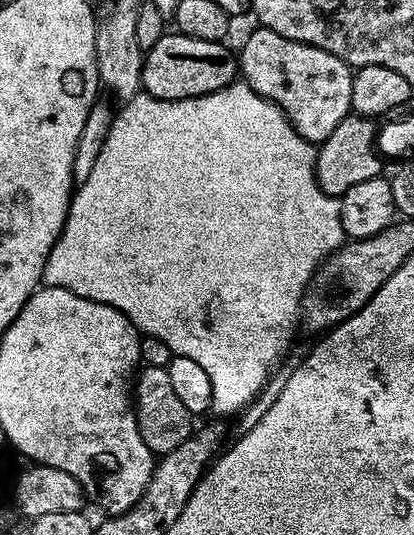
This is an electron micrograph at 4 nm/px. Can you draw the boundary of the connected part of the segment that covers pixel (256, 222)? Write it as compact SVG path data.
M234 82L227 85L226 88L220 88L217 92L212 92L206 96L187 98L186 100L160 100L148 94L138 94L132 96L130 100L124 101L122 108L125 109L122 112L118 111L114 115L113 124L109 127L109 133L103 142L103 150L99 150L99 158L95 162L95 167L92 168L91 174L87 177L87 182L79 185L69 201L69 213L65 219L65 225L55 242L55 246L51 250L51 254L47 258L47 262L43 266L41 278L44 287L66 288L68 292L74 292L88 300L94 300L100 304L111 306L124 314L135 325L138 333L161 339L172 350L174 356L192 358L194 362L199 362L199 366L203 366L203 370L207 370L207 375L211 378L211 394L213 395L212 411L214 413L218 412L221 416L231 415L230 417L232 417L234 414L240 413L242 410L248 408L249 403L265 388L265 383L267 383L275 369L280 365L277 363L280 362L281 355L293 344L293 335L296 334L297 324L299 328L299 321L302 319L301 300L305 296L305 289L308 288L310 280L313 279L313 273L320 268L322 260L326 260L335 249L346 243L347 237L343 230L343 222L341 221L341 201L338 197L329 196L325 193L317 182L317 148L311 142L304 140L293 129L291 122L285 115L267 98L263 98L255 90L251 90L249 84Z

